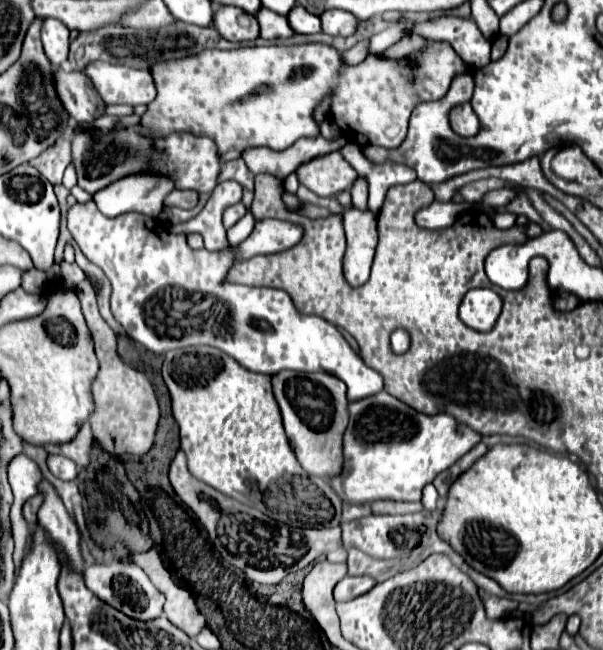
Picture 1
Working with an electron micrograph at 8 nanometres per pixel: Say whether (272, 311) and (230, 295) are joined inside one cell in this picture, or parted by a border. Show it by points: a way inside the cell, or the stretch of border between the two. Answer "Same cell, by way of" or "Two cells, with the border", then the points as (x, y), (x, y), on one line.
Same cell, by way of (253, 303)

